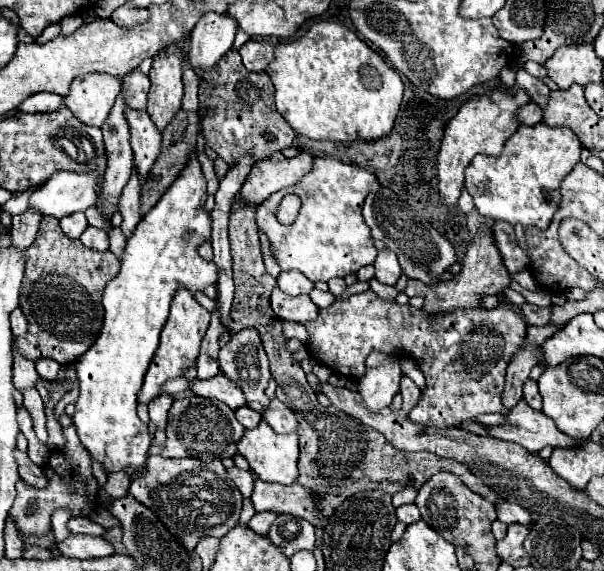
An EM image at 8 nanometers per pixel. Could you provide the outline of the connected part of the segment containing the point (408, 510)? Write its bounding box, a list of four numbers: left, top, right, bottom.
[396,503,420,525]

